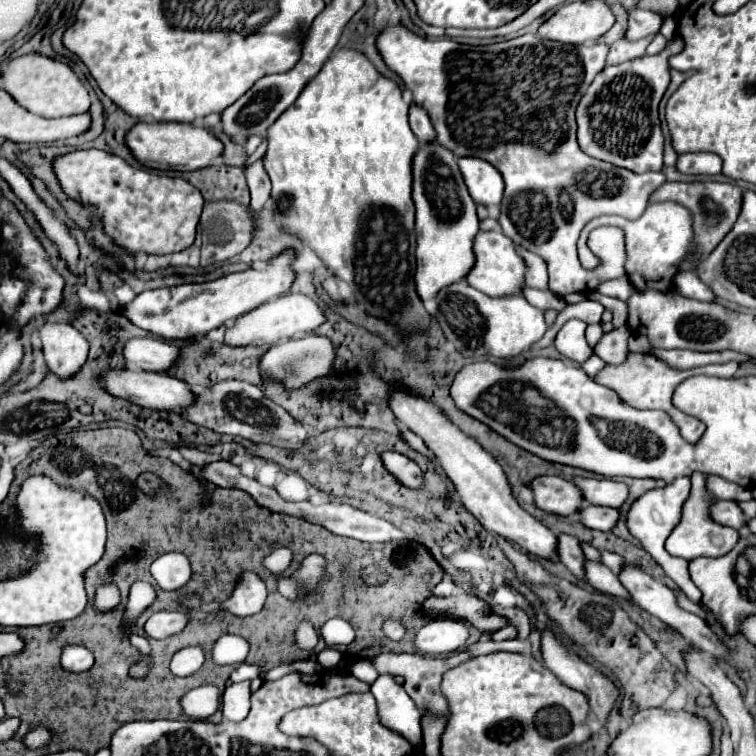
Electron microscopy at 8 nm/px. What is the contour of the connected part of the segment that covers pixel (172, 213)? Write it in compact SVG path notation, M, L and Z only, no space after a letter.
M99 149L73 151L55 159L55 173L67 195L101 209L105 233L129 253L175 253L195 241L203 197L179 177L131 167L121 157Z

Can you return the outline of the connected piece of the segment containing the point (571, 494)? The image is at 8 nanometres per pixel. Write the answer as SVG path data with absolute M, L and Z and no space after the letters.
M535 477L529 483L537 509L555 515L575 515L583 503L581 493L563 477Z

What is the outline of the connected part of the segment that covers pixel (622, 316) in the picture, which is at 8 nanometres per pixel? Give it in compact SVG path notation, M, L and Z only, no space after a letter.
M597 291L587 293L585 297L591 299L591 301L601 303L605 309L609 309L609 311L613 313L613 325L615 325L615 327L621 327L621 325L627 323L627 303L625 303L625 301L615 301L615 299L605 297L605 295L597 293Z

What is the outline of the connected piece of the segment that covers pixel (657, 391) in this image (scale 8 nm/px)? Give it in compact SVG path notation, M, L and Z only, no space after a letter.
M631 353L631 357L627 357L627 361L623 365L607 365L597 377L595 381L599 381L601 385L607 385L611 389L615 389L619 393L619 397L623 401L627 401L631 407L635 409L657 409L657 411L665 411L675 423L677 427L681 429L683 433L683 439L687 441L697 441L703 431L705 431L705 425L699 421L699 419L693 419L693 417L685 417L681 411L673 409L671 405L671 395L675 391L675 387L691 377L691 375L713 375L713 377L733 377L735 371L737 371L739 363L737 361L727 361L727 363L721 363L721 365L705 365L705 367L697 367L697 369L687 369L687 371L677 371L677 369L671 369L667 367L663 361L659 361L655 355L649 355L649 353Z

